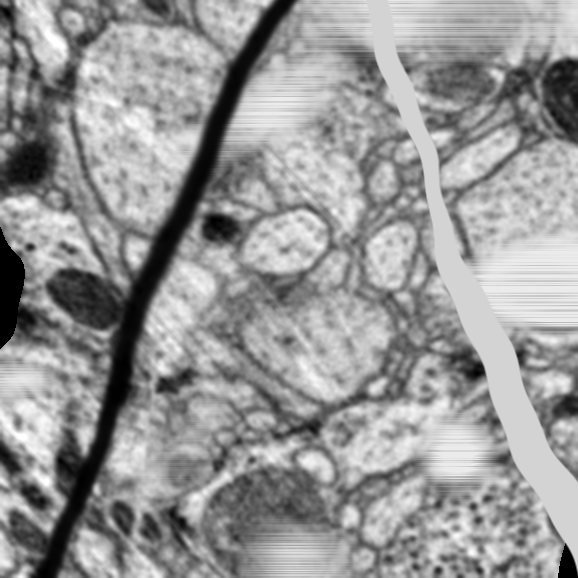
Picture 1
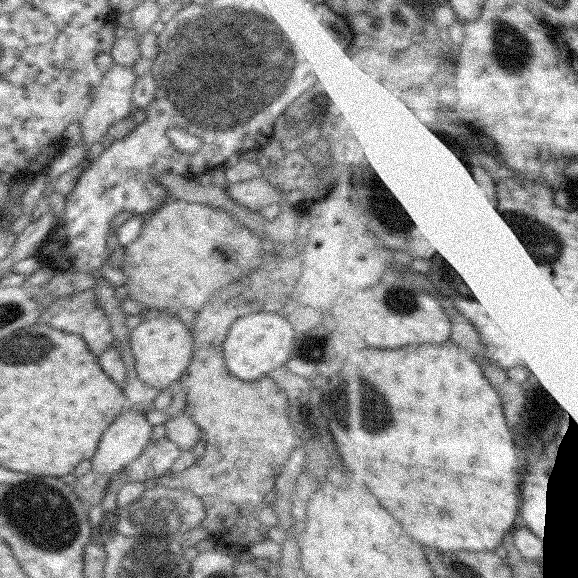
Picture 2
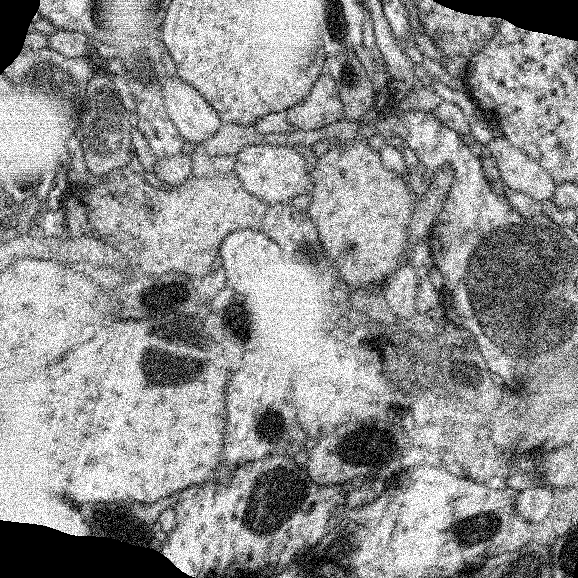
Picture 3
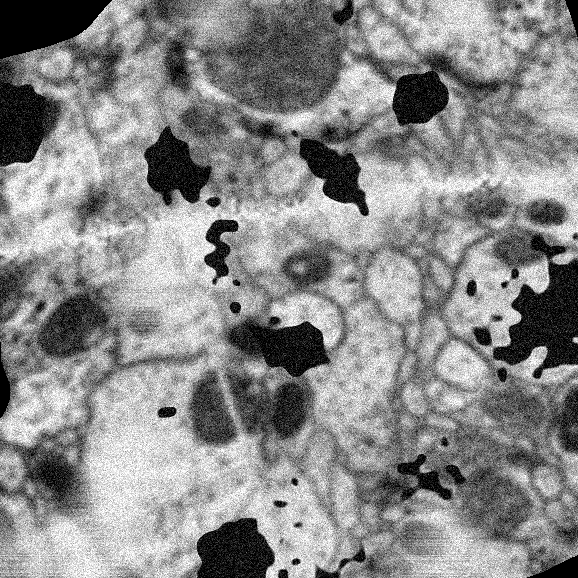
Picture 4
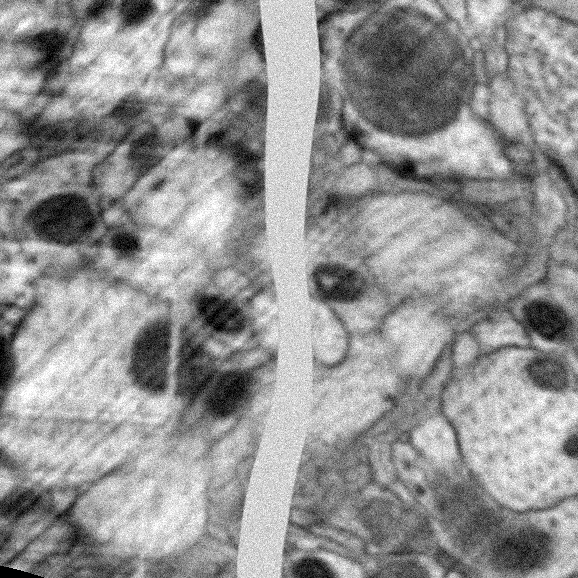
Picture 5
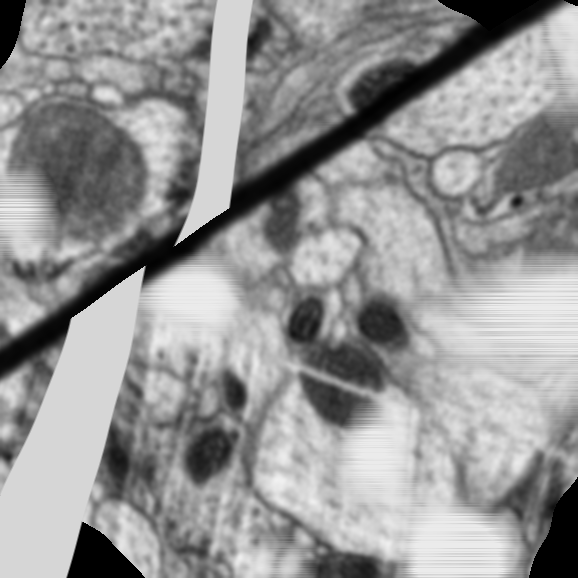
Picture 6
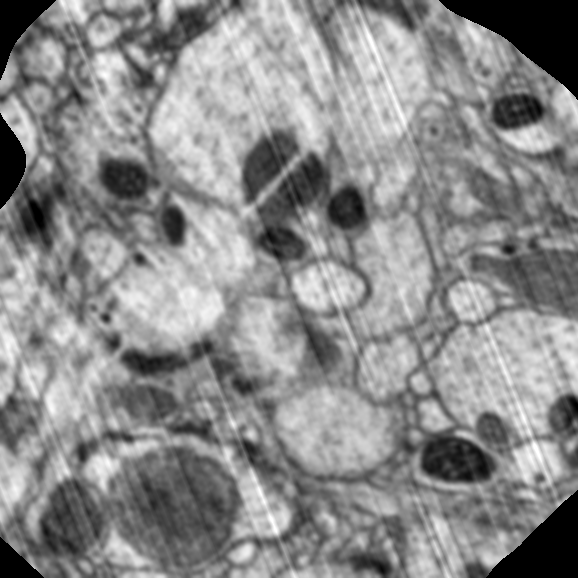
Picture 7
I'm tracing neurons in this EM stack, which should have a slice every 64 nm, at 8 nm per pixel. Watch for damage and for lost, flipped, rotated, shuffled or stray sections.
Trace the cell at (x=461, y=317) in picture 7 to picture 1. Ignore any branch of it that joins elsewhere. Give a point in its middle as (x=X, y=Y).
(x=469, y=164)

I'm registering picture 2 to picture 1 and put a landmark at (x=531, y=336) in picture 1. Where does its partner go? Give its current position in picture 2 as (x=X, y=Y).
(x=25, y=292)

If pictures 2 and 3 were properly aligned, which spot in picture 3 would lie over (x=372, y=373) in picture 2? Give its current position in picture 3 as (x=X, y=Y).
(x=199, y=374)

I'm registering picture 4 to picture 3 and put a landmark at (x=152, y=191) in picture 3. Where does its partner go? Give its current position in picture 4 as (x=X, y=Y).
(x=390, y=415)

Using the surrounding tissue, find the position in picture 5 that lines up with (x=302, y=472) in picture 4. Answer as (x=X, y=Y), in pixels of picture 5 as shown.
(x=203, y=459)

